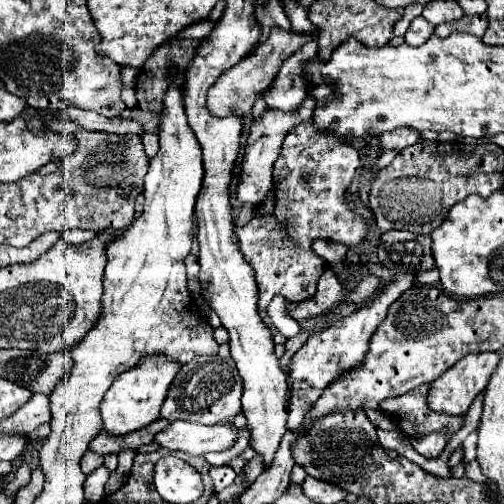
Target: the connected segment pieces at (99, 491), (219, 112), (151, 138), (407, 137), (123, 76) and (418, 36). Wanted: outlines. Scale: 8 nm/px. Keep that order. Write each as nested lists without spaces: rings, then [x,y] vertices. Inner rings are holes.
[[[100,465],[98,469],[94,469],[86,481],[84,481],[84,495],[88,501],[92,503],[98,503],[102,497],[104,497],[104,485],[110,477],[110,471],[106,469],[106,465]]]
[[[272,27],[268,39],[264,43],[258,43],[256,49],[246,59],[242,59],[242,63],[236,63],[232,69],[224,71],[216,79],[214,87],[210,87],[210,91],[208,91],[208,109],[212,111],[212,115],[226,117],[230,113],[238,113],[238,115],[250,113],[250,109],[252,109],[252,105],[258,97],[258,91],[266,89],[272,83],[274,75],[278,73],[280,65],[290,55],[300,51],[310,39],[314,39],[314,37],[312,35],[300,35],[296,31],[284,31],[284,29]]]
[[[144,133],[142,135],[142,143],[144,143],[144,151],[154,157],[158,153],[158,135],[156,133]]]
[[[398,131],[398,133],[386,133],[380,135],[380,149],[384,151],[392,151],[392,149],[406,149],[410,145],[414,145],[420,139],[418,133],[414,131]]]
[[[120,67],[120,83],[122,83],[122,87],[132,89],[134,83],[136,83],[136,77],[138,77],[138,69],[134,69],[134,67]]]
[[[416,17],[416,19],[410,23],[404,39],[406,39],[408,45],[422,45],[432,33],[434,33],[434,25],[428,23],[424,17]]]

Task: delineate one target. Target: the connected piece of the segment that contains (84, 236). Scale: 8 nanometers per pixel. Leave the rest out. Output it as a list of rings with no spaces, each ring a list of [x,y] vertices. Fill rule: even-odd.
[[[66,229],[62,233],[62,237],[68,241],[68,243],[84,243],[84,241],[90,241],[94,239],[98,233],[96,231],[84,231],[84,229]]]

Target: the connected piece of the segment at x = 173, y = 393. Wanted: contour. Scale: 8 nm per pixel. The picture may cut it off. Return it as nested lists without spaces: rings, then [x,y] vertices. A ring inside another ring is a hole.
[[[202,355],[182,365],[180,373],[170,385],[160,417],[164,417],[170,423],[182,419],[182,421],[194,421],[194,423],[204,423],[204,425],[232,421],[236,415],[242,413],[240,397],[242,397],[242,379],[232,357]]]

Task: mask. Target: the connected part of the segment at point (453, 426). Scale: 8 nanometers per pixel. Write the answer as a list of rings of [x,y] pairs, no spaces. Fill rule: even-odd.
[[[418,387],[416,391],[408,391],[398,399],[386,399],[382,403],[382,411],[394,415],[398,419],[398,427],[406,437],[426,435],[438,431],[442,427],[450,427],[450,431],[458,431],[464,423],[462,415],[438,415],[426,407],[426,391],[428,387]]]

